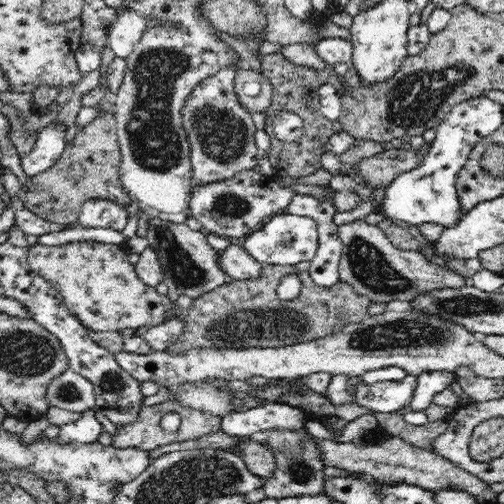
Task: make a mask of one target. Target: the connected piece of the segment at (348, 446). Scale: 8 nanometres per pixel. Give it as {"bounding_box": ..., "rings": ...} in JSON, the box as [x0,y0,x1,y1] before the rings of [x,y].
{"bounding_box":[314,436,497,503],"rings":[[[393,436],[380,444],[365,446],[356,442],[338,443],[335,440],[314,439],[316,447],[320,449],[322,462],[326,466],[342,468],[356,475],[365,475],[378,479],[382,483],[406,482],[415,483],[432,492],[447,488],[466,490],[481,503],[496,502],[497,493],[486,482],[477,476],[466,472],[448,459],[424,448],[408,444],[404,439]]]}

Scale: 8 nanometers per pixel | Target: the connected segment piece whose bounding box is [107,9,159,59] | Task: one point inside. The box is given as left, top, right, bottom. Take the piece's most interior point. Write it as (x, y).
(124, 33)

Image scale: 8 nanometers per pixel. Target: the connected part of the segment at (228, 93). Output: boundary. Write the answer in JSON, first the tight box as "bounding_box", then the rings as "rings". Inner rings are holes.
{"bounding_box":[183,67,259,185],"rings":[[[226,67],[216,75],[206,78],[197,85],[188,97],[187,105],[183,107],[184,131],[188,136],[192,165],[192,182],[196,185],[211,184],[211,182],[226,181],[243,170],[256,169],[259,166],[258,143],[255,139],[257,129],[252,120],[252,114],[240,103],[235,94],[235,77],[238,67]]]}

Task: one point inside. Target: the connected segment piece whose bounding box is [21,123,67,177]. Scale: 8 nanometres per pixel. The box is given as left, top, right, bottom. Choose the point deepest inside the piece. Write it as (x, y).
(51, 142)

